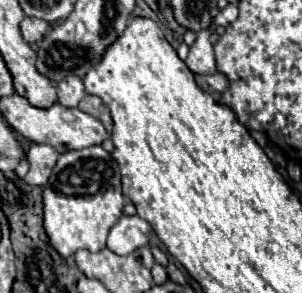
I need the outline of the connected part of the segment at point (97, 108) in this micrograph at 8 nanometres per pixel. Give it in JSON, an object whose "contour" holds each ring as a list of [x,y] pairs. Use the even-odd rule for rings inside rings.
{"contour":[[[87,95],[81,103],[79,103],[79,109],[93,115],[95,119],[99,119],[103,123],[103,127],[107,129],[107,133],[111,133],[111,127],[113,127],[113,121],[111,121],[111,113],[107,109],[107,105],[103,105],[103,101],[99,101],[99,97],[91,97]]]}

